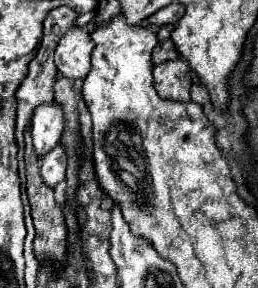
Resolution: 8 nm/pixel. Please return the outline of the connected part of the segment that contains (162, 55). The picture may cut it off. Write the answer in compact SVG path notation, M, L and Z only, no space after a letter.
M162 26L158 28L156 36L158 36L158 44L152 52L152 62L154 64L162 64L166 60L172 60L172 58L180 58L180 54L176 52L176 46L174 42L170 40L170 32L174 30L174 26Z

